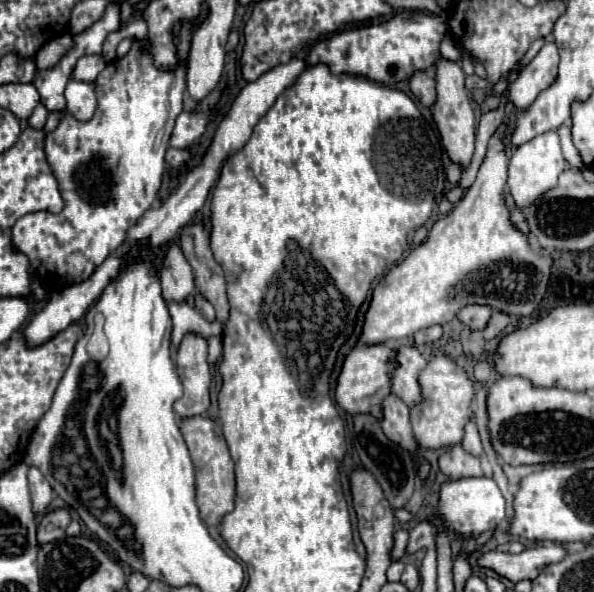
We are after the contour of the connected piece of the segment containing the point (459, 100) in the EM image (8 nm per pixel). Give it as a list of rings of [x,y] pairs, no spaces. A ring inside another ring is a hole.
[[[439,59],[435,77],[437,77],[437,103],[433,107],[433,119],[437,123],[449,159],[457,163],[461,169],[467,169],[475,151],[475,115],[465,91],[465,73],[461,71],[459,63]]]

